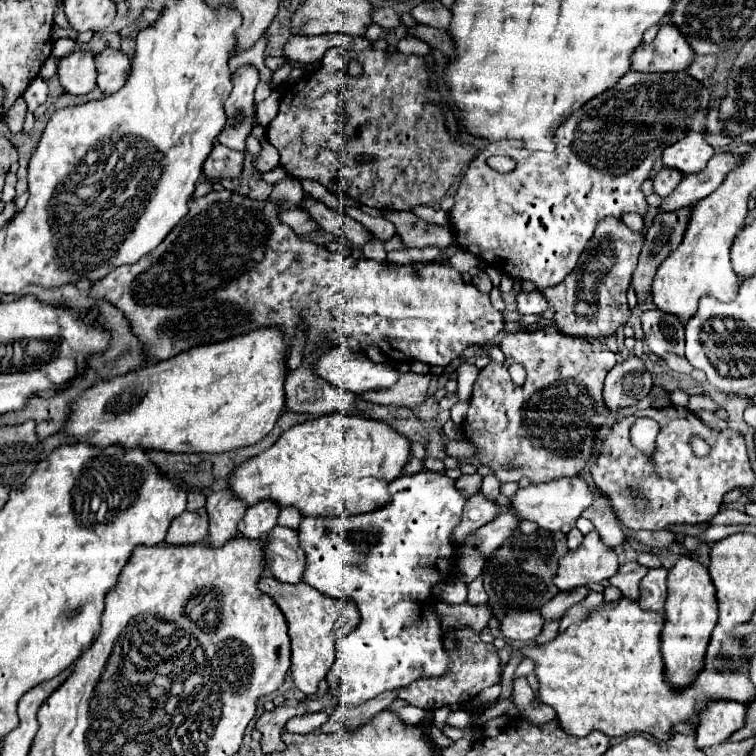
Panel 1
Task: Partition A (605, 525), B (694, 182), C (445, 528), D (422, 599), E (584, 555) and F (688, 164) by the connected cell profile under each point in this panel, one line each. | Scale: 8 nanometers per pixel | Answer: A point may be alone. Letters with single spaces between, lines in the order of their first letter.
A
B
C D
E
F

